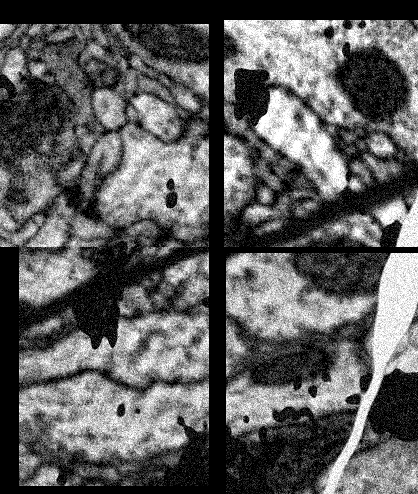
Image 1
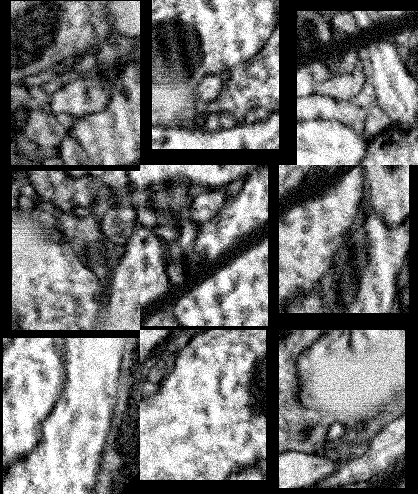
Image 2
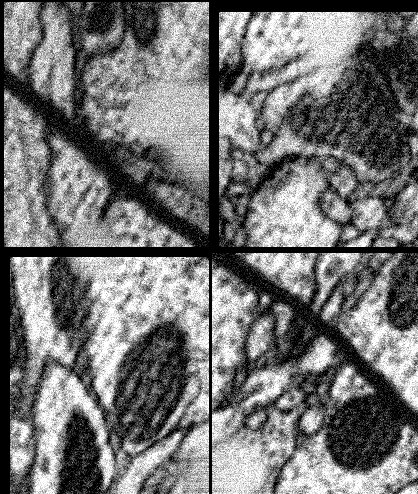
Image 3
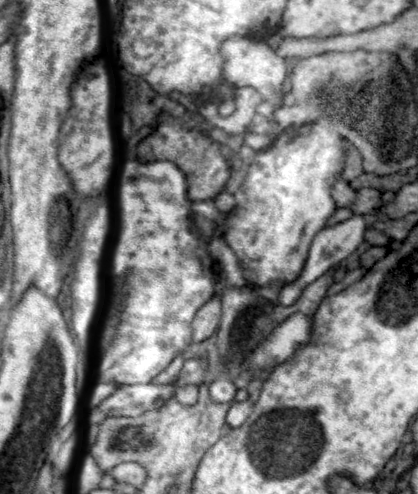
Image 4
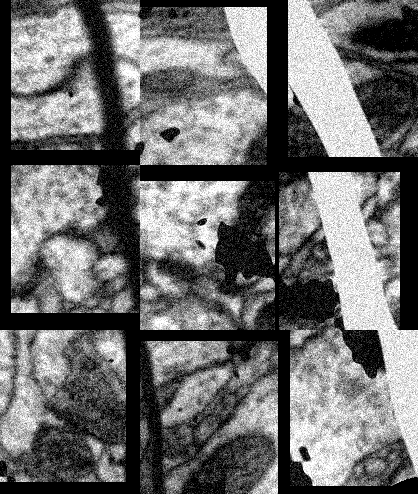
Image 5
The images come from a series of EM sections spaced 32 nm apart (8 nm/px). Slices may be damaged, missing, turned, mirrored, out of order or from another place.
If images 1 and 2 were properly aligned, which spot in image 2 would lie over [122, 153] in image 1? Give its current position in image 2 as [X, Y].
[87, 150]

